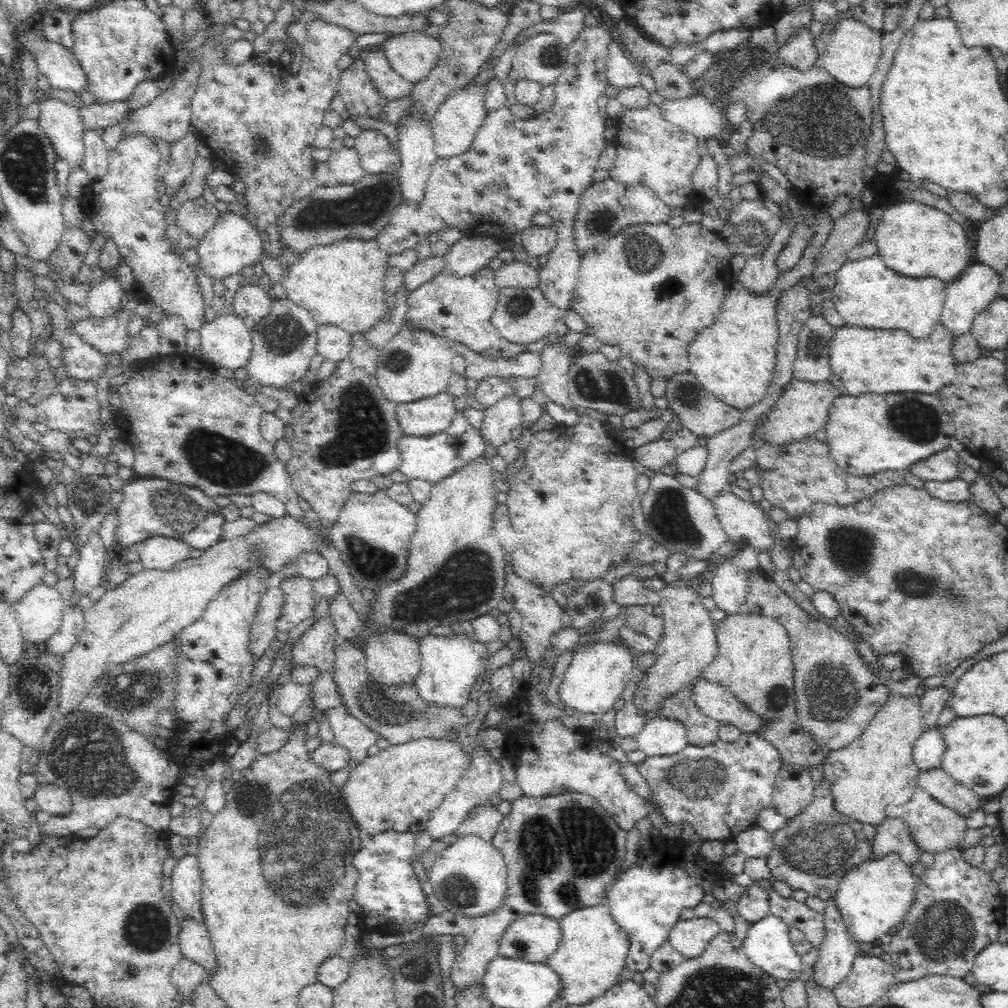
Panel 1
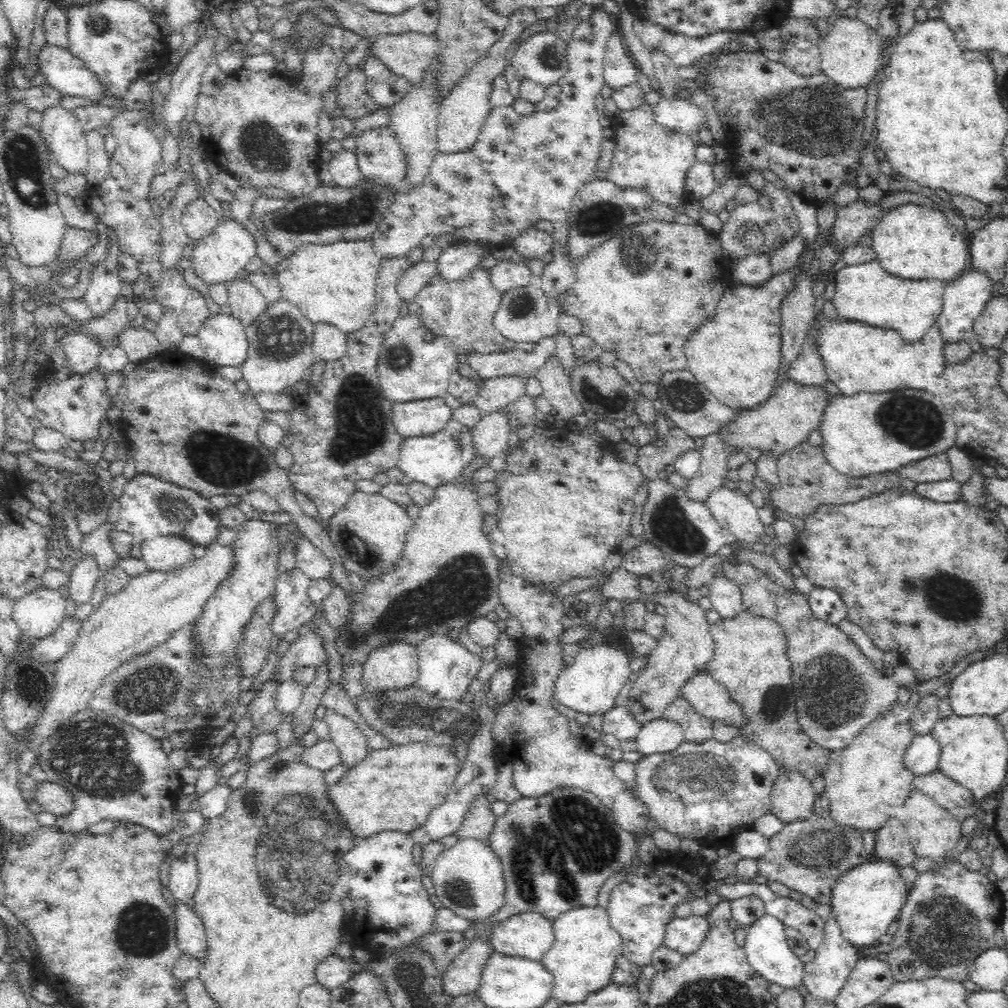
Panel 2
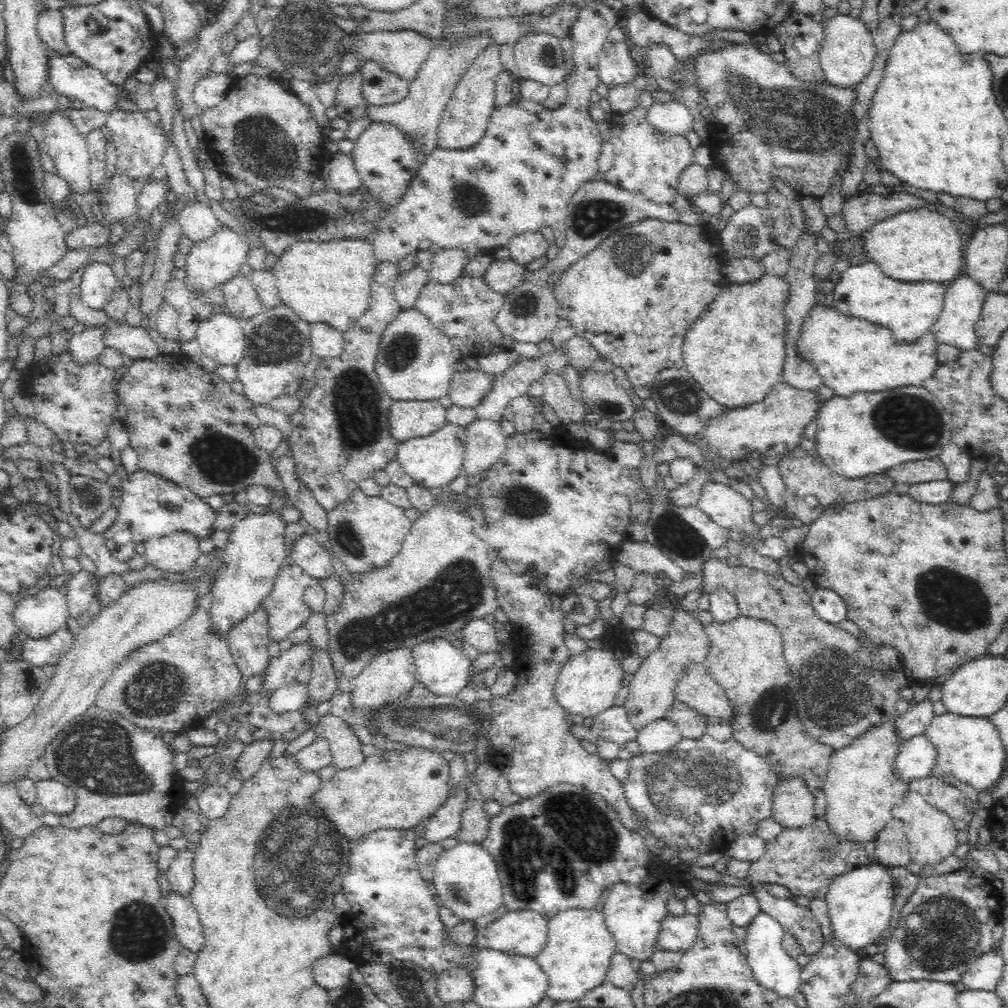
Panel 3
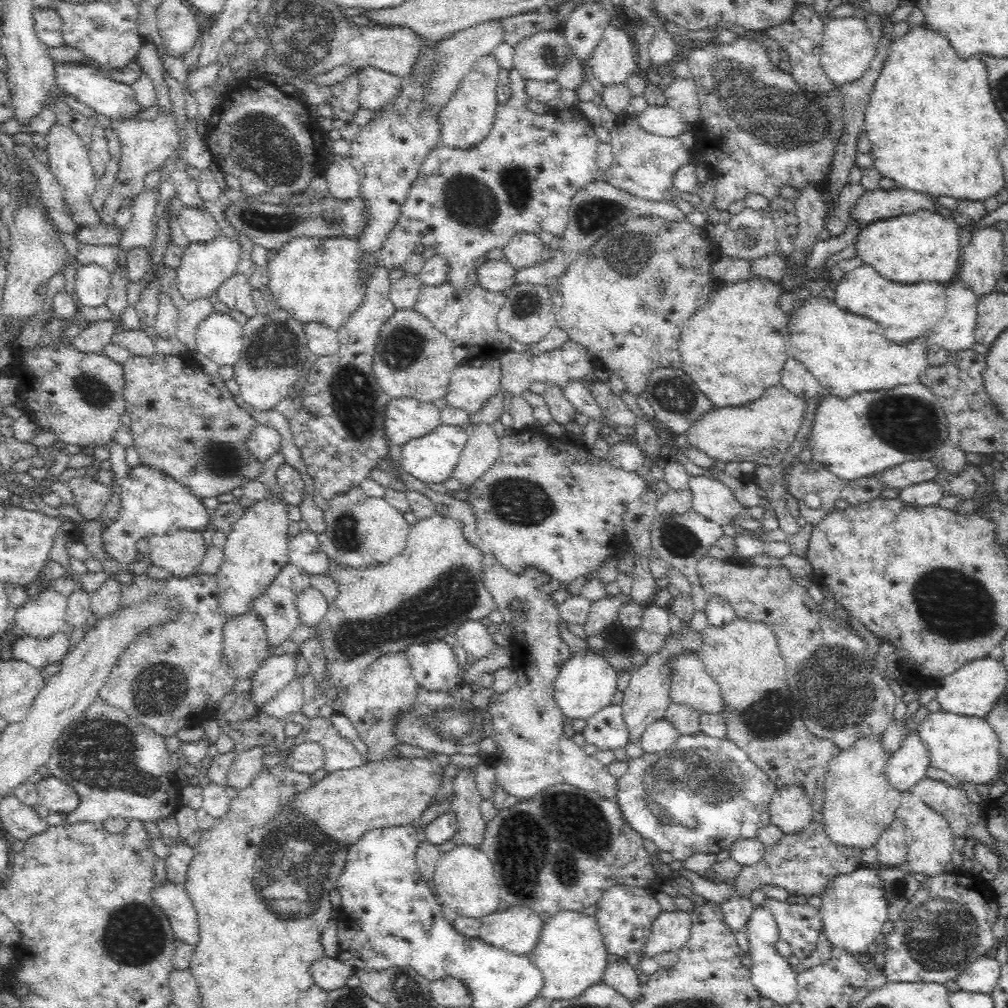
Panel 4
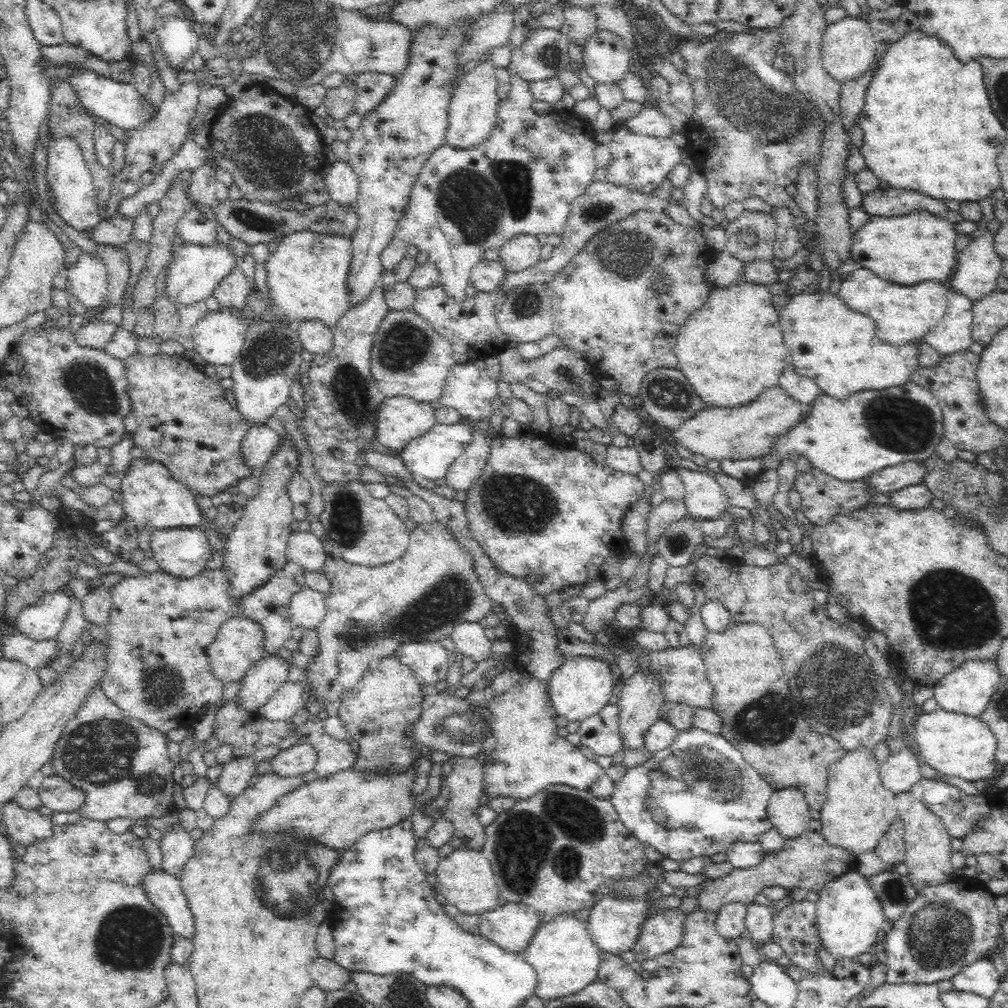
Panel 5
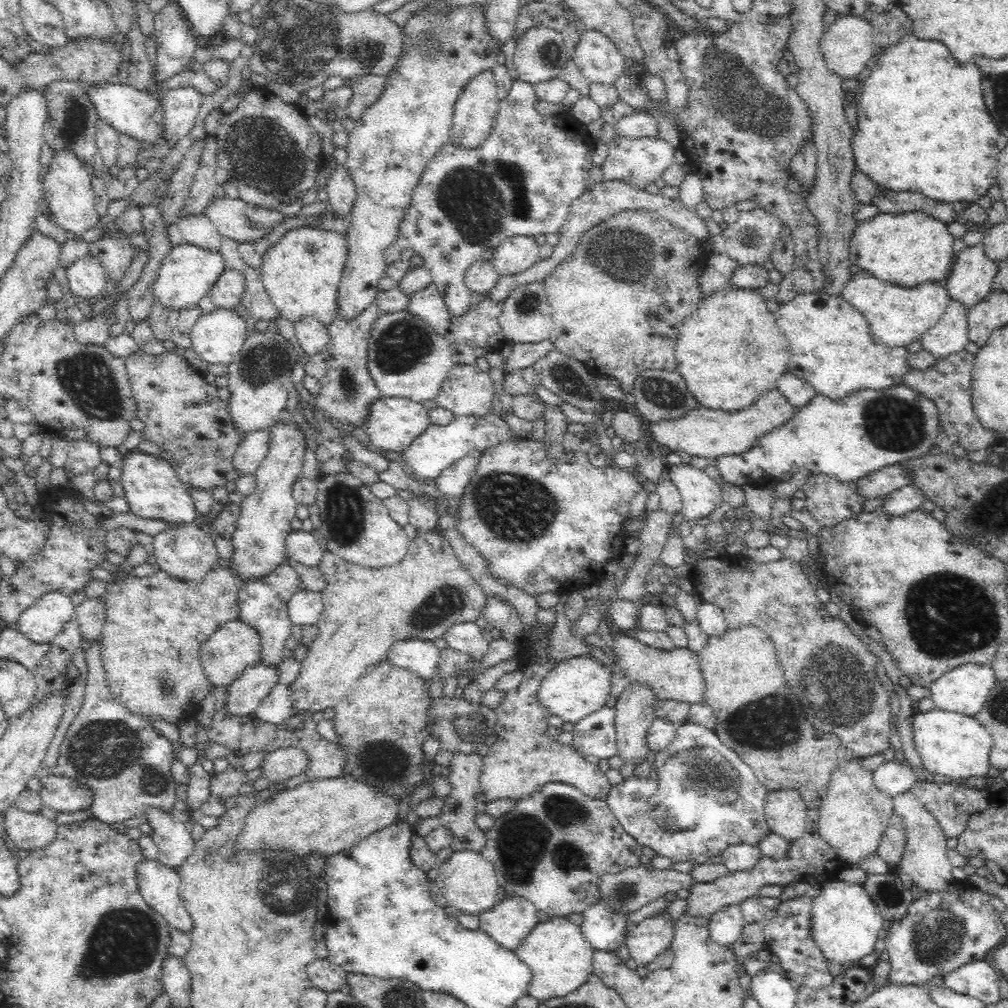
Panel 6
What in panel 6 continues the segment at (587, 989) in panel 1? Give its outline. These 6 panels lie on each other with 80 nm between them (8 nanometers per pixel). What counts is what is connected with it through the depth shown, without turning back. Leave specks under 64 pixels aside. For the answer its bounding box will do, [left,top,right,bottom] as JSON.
[515,918,595,1001]

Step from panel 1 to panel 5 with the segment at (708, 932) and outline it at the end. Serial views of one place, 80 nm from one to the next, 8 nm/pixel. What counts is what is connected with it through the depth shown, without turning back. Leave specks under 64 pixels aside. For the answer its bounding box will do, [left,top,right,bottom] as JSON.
[634,909,687,963]

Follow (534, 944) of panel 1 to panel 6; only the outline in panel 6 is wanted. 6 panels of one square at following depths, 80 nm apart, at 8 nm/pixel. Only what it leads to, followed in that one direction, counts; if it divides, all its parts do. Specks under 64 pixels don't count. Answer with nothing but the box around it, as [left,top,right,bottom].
[479,896,539,952]

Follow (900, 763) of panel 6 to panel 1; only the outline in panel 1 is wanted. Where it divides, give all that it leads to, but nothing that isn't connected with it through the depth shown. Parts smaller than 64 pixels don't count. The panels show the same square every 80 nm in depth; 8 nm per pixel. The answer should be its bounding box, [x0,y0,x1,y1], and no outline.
[913,726,946,771]

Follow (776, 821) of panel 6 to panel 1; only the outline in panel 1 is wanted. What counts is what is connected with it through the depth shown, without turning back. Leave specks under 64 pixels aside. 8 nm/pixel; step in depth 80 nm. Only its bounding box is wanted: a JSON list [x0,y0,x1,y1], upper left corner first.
[773,763,815,818]

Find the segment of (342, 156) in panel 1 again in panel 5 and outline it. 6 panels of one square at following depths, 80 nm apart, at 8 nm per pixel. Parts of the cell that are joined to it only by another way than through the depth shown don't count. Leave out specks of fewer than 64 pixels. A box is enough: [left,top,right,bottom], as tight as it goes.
[324,159,359,206]

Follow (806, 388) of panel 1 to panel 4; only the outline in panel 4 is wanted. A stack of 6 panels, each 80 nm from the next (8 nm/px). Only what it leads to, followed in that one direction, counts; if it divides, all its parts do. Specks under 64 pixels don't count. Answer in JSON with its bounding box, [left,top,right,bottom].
[686,383,806,466]

